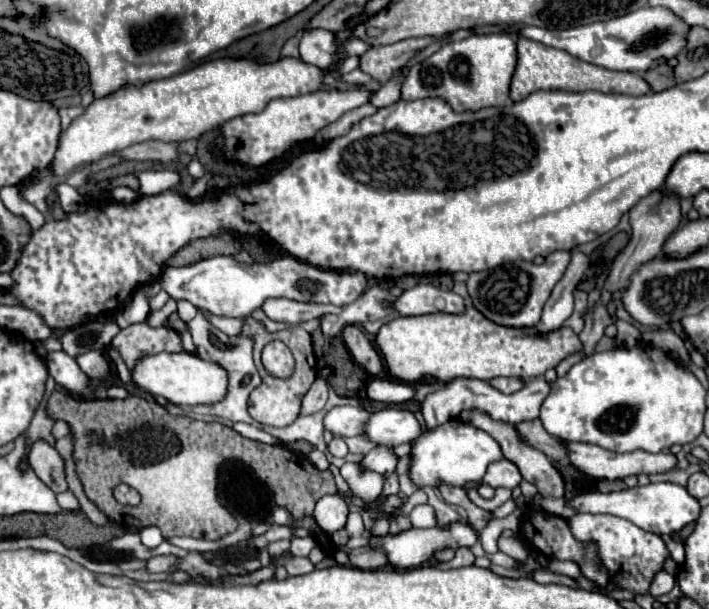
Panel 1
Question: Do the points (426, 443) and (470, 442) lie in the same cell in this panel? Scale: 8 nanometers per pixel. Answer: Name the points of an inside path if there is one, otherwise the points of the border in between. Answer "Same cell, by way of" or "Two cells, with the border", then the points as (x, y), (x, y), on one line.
Same cell, by way of (448, 442)

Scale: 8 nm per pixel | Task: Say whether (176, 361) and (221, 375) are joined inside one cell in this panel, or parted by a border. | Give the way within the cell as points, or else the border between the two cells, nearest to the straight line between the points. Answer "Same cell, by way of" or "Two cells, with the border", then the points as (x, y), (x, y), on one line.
Same cell, by way of (199, 365)

